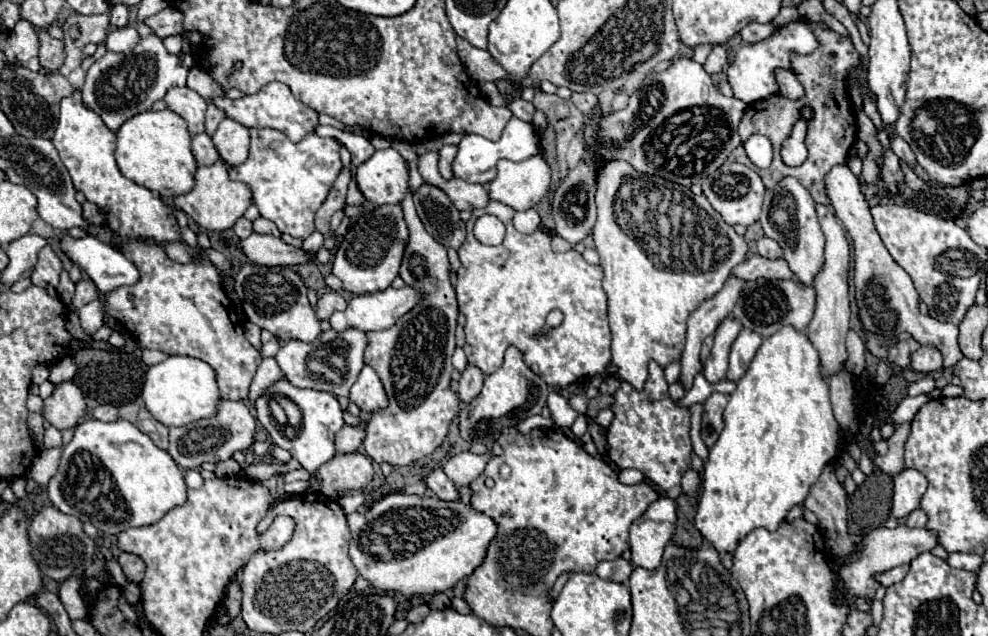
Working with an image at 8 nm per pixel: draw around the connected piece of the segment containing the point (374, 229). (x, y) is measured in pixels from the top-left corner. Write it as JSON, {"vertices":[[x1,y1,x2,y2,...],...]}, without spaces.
{"vertices":[[399,204,379,206,373,212,359,216,339,244,333,260,333,274,343,282,343,290,351,294,367,294,389,288,393,278,399,274,405,238,409,238,409,230,405,226]]}

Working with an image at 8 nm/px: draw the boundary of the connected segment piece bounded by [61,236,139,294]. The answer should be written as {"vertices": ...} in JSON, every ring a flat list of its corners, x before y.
{"vertices":[[63,236,61,248,81,270,89,274,89,278,103,294,139,282,137,266,127,260,121,250,115,250,113,246,103,244,93,236,85,236,79,240]]}

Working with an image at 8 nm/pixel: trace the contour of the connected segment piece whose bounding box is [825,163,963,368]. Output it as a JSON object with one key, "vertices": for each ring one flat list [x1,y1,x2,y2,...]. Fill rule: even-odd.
{"vertices":[[847,164,833,167,825,176,827,198,837,214,837,218,843,222,845,230,853,238,853,280,855,280,855,300,859,306,859,320,863,328,871,334,885,336,889,340,897,340,899,332,909,332,919,344,933,344,941,346,945,350,945,368,955,366,963,354,957,346,957,334,959,328,951,322,939,322,931,316,923,316,919,310,919,294,913,286,911,276,891,258,885,244,881,242,873,216,869,210,869,202,865,194,861,192,858,179,851,172]]}

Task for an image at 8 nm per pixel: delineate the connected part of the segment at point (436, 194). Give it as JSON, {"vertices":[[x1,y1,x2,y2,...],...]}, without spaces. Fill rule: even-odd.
{"vertices":[[423,184,413,200,425,230,445,248,459,250,465,242,465,222,459,218,459,210,449,196,437,186]]}

